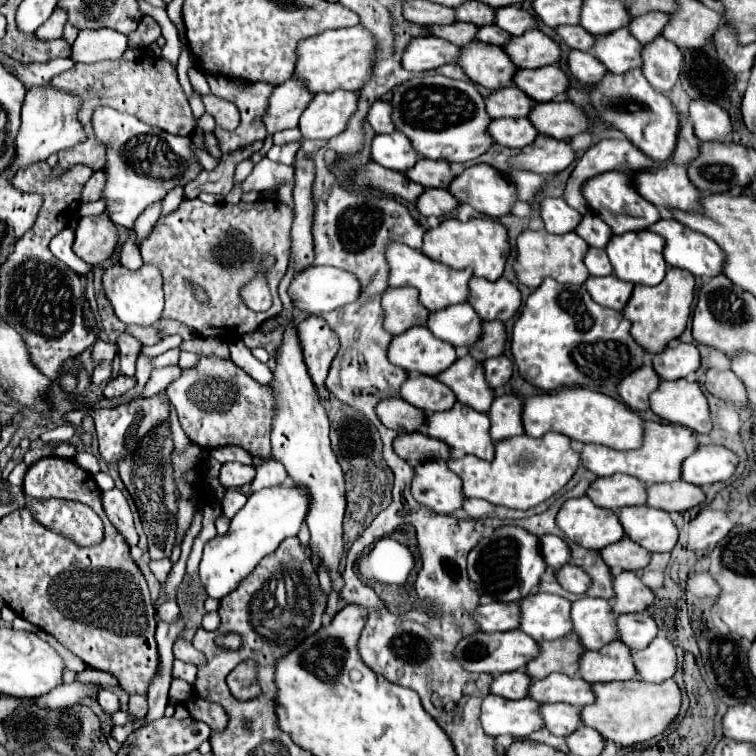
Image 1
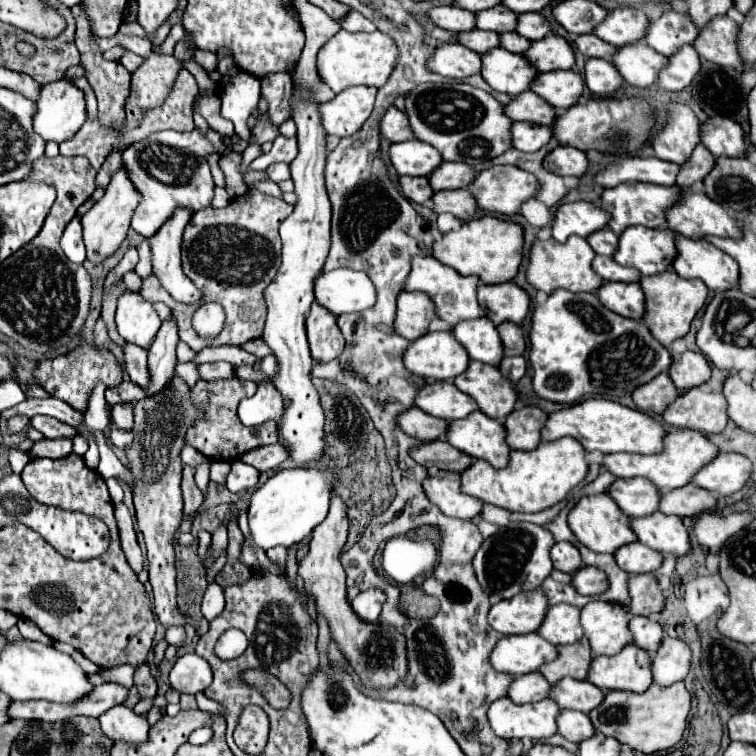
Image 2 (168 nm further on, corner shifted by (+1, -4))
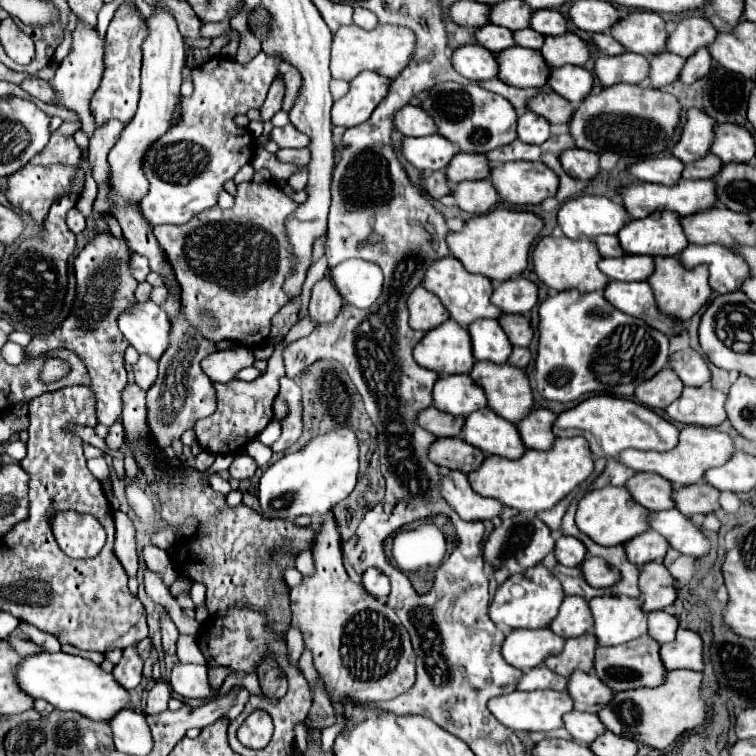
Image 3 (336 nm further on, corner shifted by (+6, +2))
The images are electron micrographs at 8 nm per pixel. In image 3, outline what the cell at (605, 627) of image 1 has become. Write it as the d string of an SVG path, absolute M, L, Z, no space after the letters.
M597 596L589 600L595 618L595 636L599 646L617 646L639 636L647 636L641 598Z

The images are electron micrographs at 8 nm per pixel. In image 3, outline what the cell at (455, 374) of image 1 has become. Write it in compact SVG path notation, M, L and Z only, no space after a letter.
M475 362L469 376L485 390L489 408L495 410L499 416L503 416L509 422L523 420L533 410L533 392L529 386L529 378L521 368L515 368L511 364L491 364L491 362Z

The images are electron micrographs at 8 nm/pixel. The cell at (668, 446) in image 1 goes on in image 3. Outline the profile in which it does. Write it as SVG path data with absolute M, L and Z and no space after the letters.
M685 426L679 434L677 448L669 452L641 452L641 450L625 450L619 456L619 462L625 466L637 470L637 472L655 472L663 478L667 478L673 486L689 486L699 480L703 480L703 474L709 468L723 466L731 456L735 454L735 444L729 434L719 432L715 428L703 428L703 426Z

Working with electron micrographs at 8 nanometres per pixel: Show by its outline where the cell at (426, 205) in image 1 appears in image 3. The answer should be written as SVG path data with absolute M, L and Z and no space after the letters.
M491 180L461 182L453 188L455 206L469 214L485 214L499 204L499 194Z

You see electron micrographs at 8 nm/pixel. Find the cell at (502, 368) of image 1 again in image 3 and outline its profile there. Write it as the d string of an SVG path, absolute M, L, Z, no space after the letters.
M513 348L513 354L509 358L509 364L517 366L517 368L527 368L529 362L531 362L529 348Z

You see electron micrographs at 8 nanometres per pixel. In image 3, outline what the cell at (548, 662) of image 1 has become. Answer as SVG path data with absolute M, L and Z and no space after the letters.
M583 634L579 638L569 638L565 648L557 656L549 656L545 664L557 674L569 678L575 670L593 672L593 654L597 650L595 634Z

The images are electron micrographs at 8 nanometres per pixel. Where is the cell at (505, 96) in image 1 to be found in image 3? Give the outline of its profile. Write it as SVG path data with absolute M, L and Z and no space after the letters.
M539 92L535 98L529 100L529 108L547 118L551 124L569 124L569 118L573 116L573 110L575 106L569 104L569 100L561 98L559 94L545 94L545 92Z

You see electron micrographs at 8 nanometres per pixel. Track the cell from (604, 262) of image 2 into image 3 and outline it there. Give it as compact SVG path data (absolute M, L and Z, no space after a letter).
M625 254L623 258L603 258L599 262L599 268L603 274L607 274L611 280L621 282L635 282L635 280L647 280L653 270L653 258L647 254Z

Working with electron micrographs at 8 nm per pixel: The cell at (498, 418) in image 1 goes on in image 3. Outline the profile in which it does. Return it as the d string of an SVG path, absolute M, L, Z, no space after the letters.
M537 408L527 418L523 418L517 428L525 446L535 450L549 450L555 442L555 434L551 432L555 418L557 414L547 408Z

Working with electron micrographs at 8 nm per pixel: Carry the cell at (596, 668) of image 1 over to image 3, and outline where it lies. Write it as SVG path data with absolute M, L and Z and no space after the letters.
M641 636L637 640L611 646L611 648L599 648L595 654L595 672L613 692L623 692L623 690L641 688L641 686L661 686L661 682L665 682L667 670L661 662L659 648L661 644L649 636Z

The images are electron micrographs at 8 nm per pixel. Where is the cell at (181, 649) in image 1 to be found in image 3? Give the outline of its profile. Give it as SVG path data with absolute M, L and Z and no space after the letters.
M177 664L171 672L169 684L183 698L213 700L219 696L219 690L211 688L207 680L207 668L197 664Z

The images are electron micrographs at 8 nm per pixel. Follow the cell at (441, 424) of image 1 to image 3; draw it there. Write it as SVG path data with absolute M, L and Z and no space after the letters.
M489 408L477 410L465 418L461 438L485 454L497 454L511 460L521 458L525 452L517 426Z

